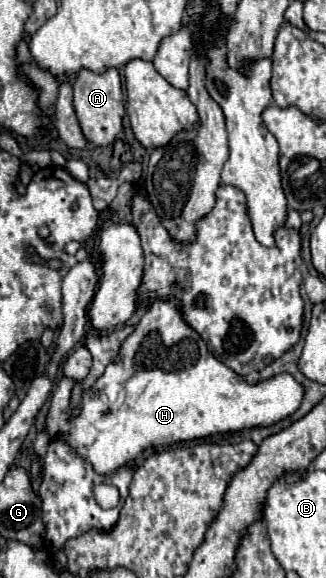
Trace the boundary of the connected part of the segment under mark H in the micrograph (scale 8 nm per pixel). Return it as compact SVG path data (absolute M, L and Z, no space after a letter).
M170 299L152 301L134 333L122 343L118 355L120 361L110 363L106 371L94 381L94 385L82 391L78 413L74 413L70 405L70 393L76 381L62 377L52 391L50 411L44 425L44 431L52 439L62 439L100 475L114 475L120 467L136 461L146 449L156 445L172 445L178 441L202 439L216 433L274 425L290 417L300 407L304 397L304 385L290 377L290 373L276 373L268 379L260 379L258 383L248 383L244 375L238 375L226 367L222 361L208 353L206 343L182 321L176 301Z

